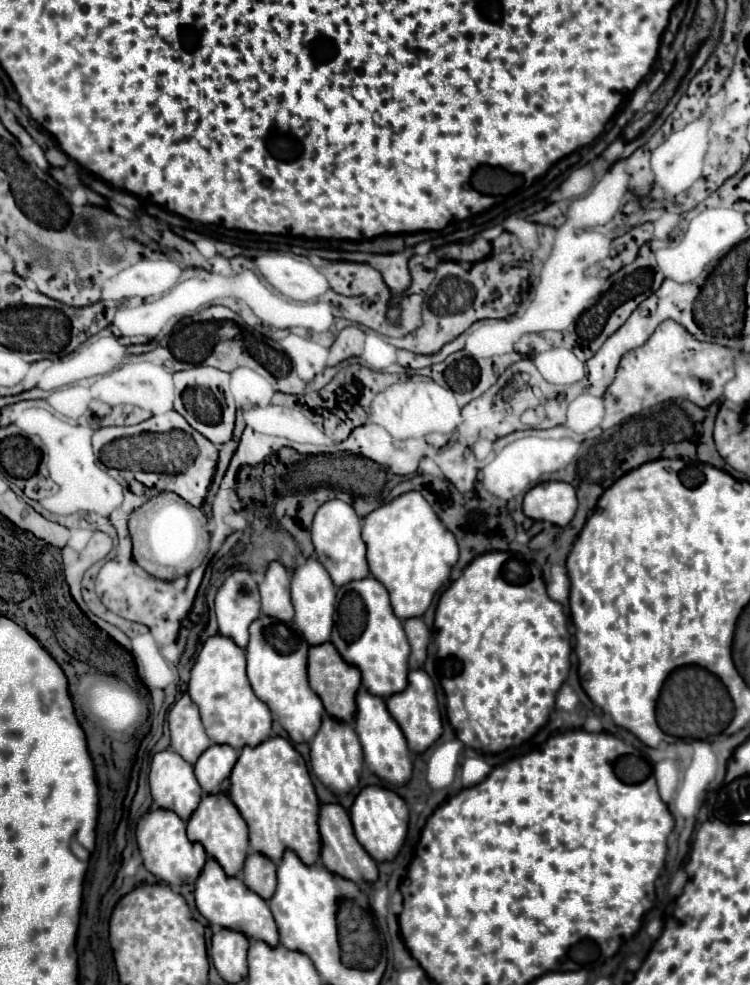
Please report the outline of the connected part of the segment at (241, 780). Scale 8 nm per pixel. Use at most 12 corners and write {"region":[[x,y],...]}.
{"region":[[284,737],[244,747],[230,799],[250,847],[318,861],[318,797]]}

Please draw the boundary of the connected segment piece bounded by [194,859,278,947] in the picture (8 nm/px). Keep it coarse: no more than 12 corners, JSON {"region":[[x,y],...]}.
{"region":[[208,859],[196,879],[210,923],[278,945],[266,901]]}

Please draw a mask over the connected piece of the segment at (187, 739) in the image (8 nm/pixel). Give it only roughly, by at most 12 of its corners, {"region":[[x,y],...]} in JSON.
{"region":[[184,693],[168,711],[170,747],[188,763],[208,749],[196,703]]}

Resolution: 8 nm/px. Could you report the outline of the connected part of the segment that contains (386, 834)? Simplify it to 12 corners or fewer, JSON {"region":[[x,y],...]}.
{"region":[[364,787],[350,807],[356,839],[376,861],[408,831],[398,793]]}

